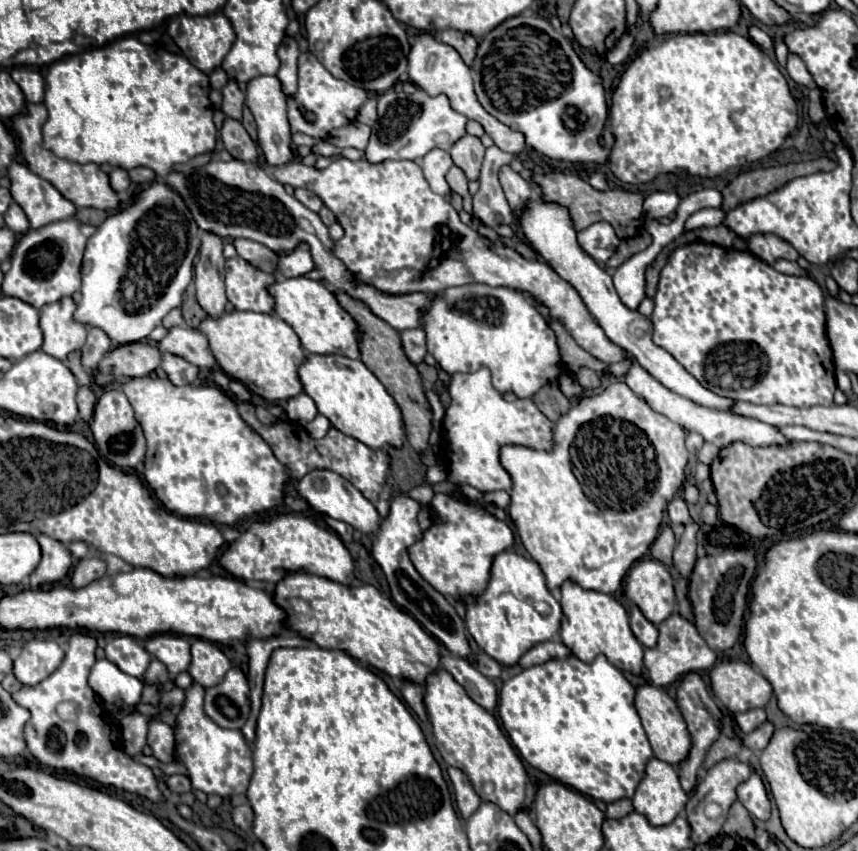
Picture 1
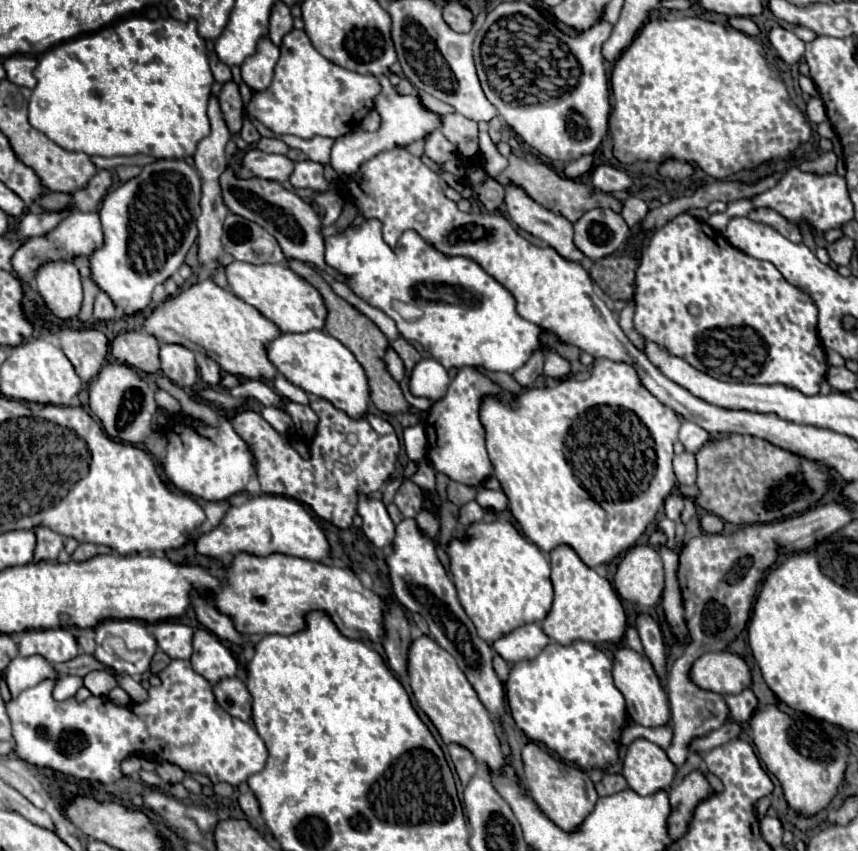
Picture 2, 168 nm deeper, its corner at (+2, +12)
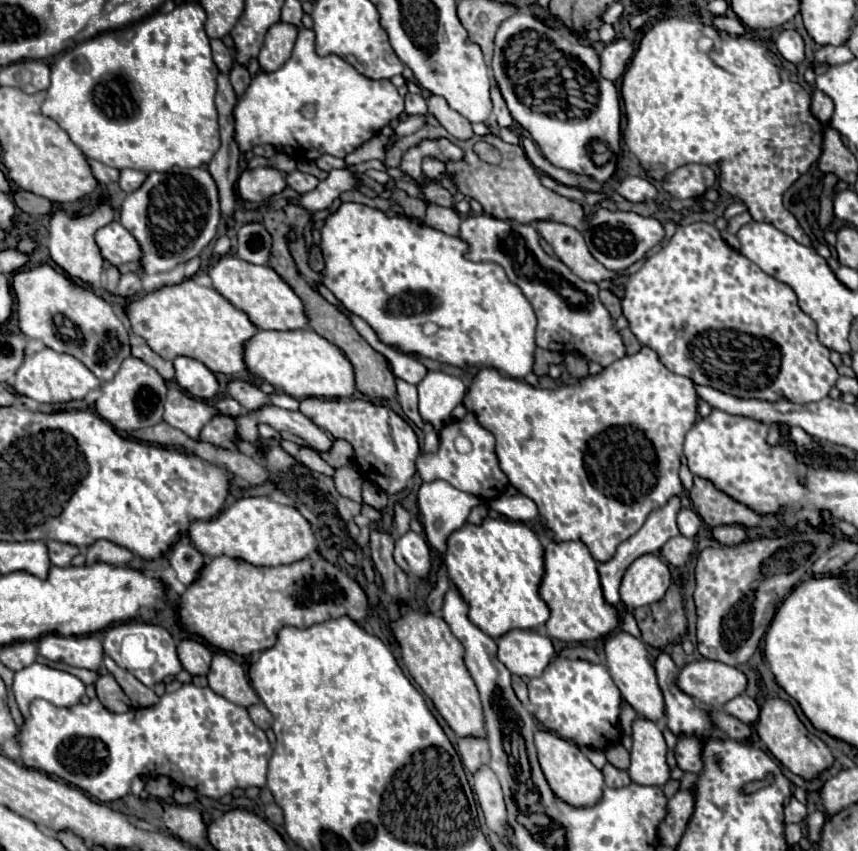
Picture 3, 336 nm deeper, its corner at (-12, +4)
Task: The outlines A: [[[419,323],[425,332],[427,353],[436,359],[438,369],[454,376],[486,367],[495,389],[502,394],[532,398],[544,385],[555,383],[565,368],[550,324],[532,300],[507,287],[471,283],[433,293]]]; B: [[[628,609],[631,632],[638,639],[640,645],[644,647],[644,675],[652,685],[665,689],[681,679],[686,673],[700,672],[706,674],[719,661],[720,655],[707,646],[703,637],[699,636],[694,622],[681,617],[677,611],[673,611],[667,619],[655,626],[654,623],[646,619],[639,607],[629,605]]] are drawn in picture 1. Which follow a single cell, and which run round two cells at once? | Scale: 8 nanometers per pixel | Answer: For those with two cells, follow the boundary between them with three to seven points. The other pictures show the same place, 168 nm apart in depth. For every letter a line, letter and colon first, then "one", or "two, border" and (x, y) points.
A: one
B: two, border (658, 626), (656, 645), (644, 648)

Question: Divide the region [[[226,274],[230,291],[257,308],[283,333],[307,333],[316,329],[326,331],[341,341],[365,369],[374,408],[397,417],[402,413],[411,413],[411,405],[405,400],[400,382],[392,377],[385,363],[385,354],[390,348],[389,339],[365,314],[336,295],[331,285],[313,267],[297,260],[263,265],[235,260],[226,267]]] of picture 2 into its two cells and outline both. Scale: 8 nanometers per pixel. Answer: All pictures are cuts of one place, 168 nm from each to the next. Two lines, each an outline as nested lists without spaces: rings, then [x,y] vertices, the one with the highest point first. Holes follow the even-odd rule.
[[[235,260],[226,267],[226,274],[230,291],[257,308],[262,316],[273,321],[283,333],[307,333],[312,329],[326,331],[328,311],[321,293],[294,273],[287,263],[252,265]]]
[[[288,260],[287,264],[294,273],[303,277],[305,281],[308,281],[309,284],[313,285],[321,293],[328,311],[325,330],[329,335],[341,341],[353,353],[357,361],[361,363],[362,369],[365,369],[365,374],[369,381],[371,402],[374,408],[387,413],[387,415],[397,417],[402,413],[411,413],[411,405],[405,400],[400,382],[396,381],[387,369],[385,354],[387,354],[387,350],[390,348],[390,341],[383,334],[383,331],[371,319],[367,318],[365,314],[358,311],[356,307],[353,307],[351,303],[336,295],[335,291],[331,289],[331,285],[313,267],[309,267],[309,265],[297,260]]]

